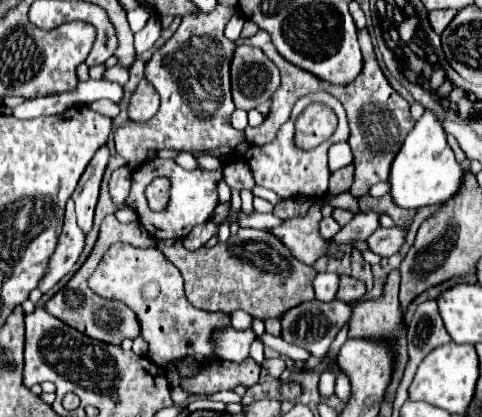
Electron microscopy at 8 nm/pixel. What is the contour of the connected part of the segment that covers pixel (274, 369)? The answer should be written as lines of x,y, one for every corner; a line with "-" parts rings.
271,357
271,359
263,359
263,365
261,367
267,371
267,375
271,379
279,379
281,373
285,371
285,361
279,359
279,357

